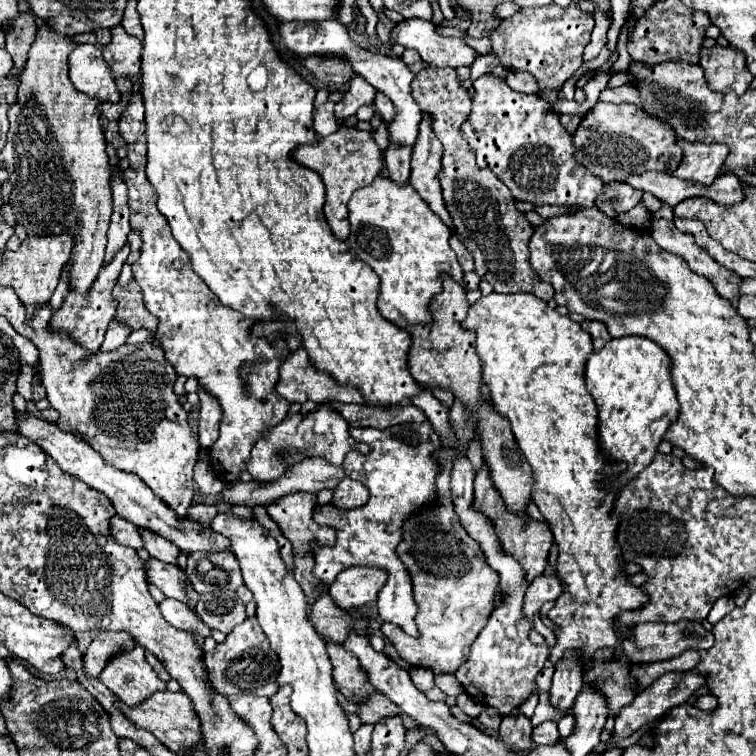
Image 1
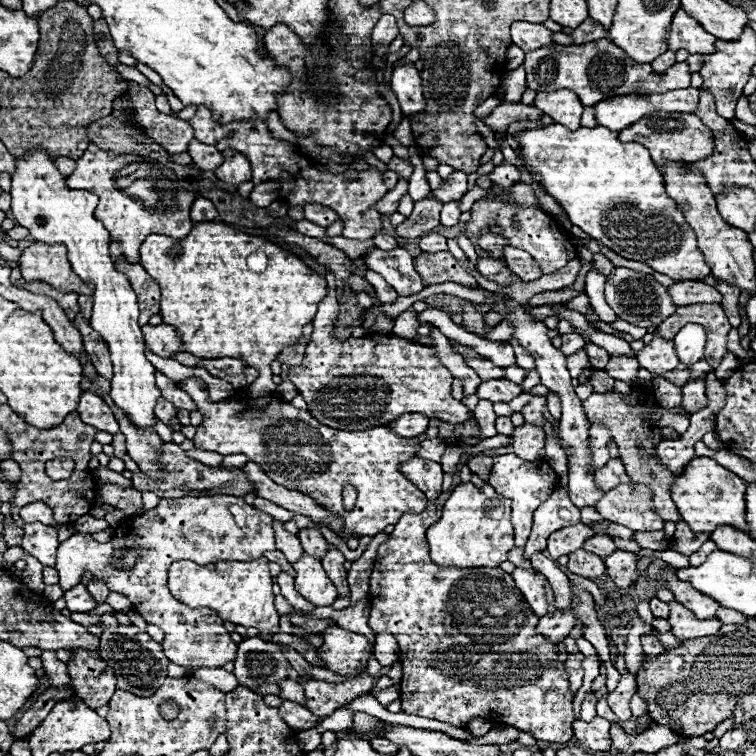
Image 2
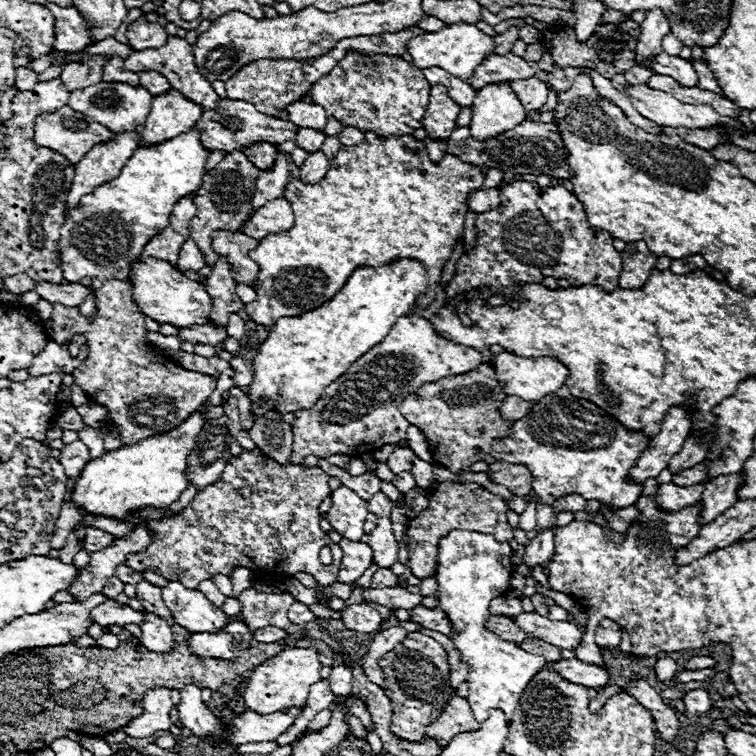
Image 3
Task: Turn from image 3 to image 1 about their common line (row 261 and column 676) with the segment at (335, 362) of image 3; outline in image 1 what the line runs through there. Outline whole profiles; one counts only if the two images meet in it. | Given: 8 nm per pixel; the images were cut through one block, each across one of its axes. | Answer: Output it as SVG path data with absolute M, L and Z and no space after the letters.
M616 338L588 358L586 386L598 406L598 442L602 454L612 464L626 464L626 470L612 480L604 480L604 486L620 490L652 462L664 432L676 420L678 400L670 380L670 358L648 338Z

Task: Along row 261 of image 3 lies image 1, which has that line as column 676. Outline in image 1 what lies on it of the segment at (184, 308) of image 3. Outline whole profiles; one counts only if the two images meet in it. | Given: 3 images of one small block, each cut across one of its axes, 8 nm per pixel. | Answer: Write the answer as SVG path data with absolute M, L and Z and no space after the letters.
M596 102L592 110L588 110L574 134L574 160L578 164L584 164L594 176L598 176L602 182L626 182L632 174L642 174L646 170L658 170L662 172L670 162L680 160L682 150L676 146L676 134L672 128L656 118L650 118L644 114L642 108L634 104L610 104L610 102Z

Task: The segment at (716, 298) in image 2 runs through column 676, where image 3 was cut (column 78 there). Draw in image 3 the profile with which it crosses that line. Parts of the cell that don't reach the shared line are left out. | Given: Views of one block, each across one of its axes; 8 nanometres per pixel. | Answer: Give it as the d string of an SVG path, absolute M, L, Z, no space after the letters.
M38 282L36 284L36 292L40 294L40 298L52 302L52 304L64 304L64 306L80 306L88 294L92 294L94 290L88 286L82 286L78 282L70 282L70 284L48 284L48 282Z

